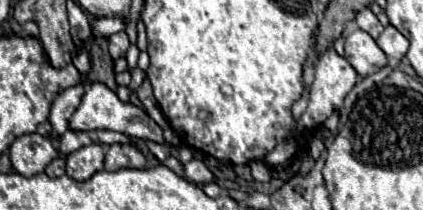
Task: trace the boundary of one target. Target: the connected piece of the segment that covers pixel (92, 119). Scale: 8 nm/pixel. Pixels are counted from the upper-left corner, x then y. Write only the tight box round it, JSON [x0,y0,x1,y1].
[69,84,165,142]

